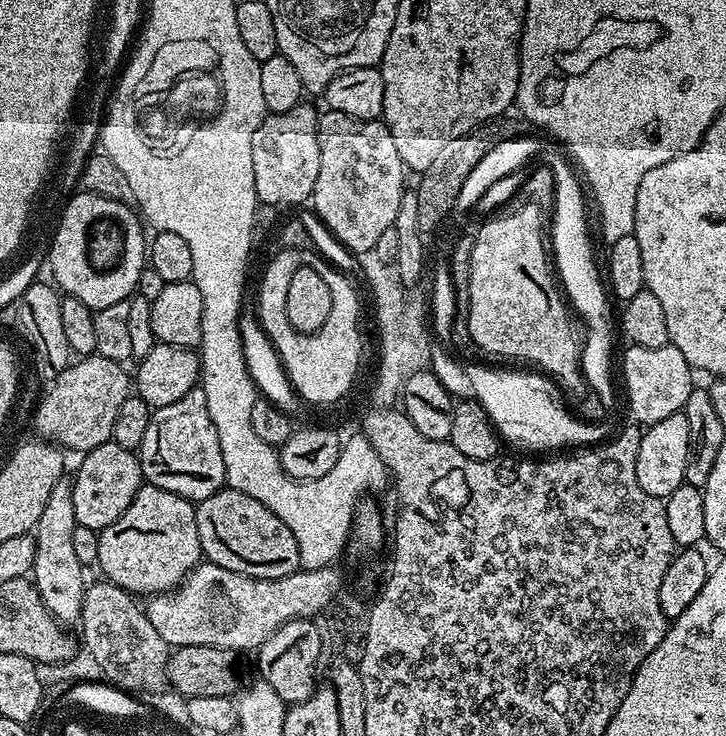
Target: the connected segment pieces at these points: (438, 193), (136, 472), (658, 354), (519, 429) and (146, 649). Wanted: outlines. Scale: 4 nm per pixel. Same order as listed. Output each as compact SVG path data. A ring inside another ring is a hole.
M516 114L512 115L496 117L495 120L473 128L464 136L444 142L442 150L438 152L438 157L434 158L431 166L421 175L419 179L421 182L419 186L416 186L418 222L422 232L428 232L433 228L434 222L442 221L450 212L455 211L460 189L462 189L468 175L496 144L519 138L519 136L527 135L533 131L534 126L528 120Z
M109 442L83 453L79 460L80 465L76 468L76 476L71 477L72 493L74 494L74 518L77 524L90 526L90 530L100 532L106 526L118 522L118 518L122 518L126 506L130 506L130 502L134 502L134 494L138 494L138 490L142 487L140 457L131 448L123 448Z
M633 344L625 347L624 388L628 391L628 408L637 425L647 426L670 418L670 414L683 412L686 398L690 398L694 387L694 369L682 358L682 350L672 344L647 348Z
M471 363L467 370L474 382L475 399L479 400L486 414L490 414L496 431L507 443L509 440L520 448L529 448L532 454L548 454L569 446L592 446L605 439L605 425L574 414L568 404L564 405L561 389L547 375L535 371L495 372L492 368L479 368Z
M109 580L102 582L92 581L85 587L83 606L80 611L79 623L82 626L80 638L92 656L95 664L102 670L102 675L110 684L115 685L123 691L131 694L156 694L168 686L168 660L171 656L171 649L165 639L158 634L151 625L147 611L135 601L137 600L124 588L118 587Z

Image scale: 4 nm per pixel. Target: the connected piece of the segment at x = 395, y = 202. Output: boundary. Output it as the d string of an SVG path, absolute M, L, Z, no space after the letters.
M331 110L319 113L316 132L320 136L320 161L311 207L316 207L325 226L352 254L375 249L378 237L395 225L406 191L406 169L398 154L398 146L394 146L394 134L390 134L383 119L359 120L350 118L350 114Z

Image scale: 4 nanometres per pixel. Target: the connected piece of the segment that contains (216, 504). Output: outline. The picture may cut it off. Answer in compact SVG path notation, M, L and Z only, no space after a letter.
M230 487L210 494L210 498L195 505L198 522L198 542L203 559L226 570L254 578L286 578L301 571L298 538L258 498L242 494Z

